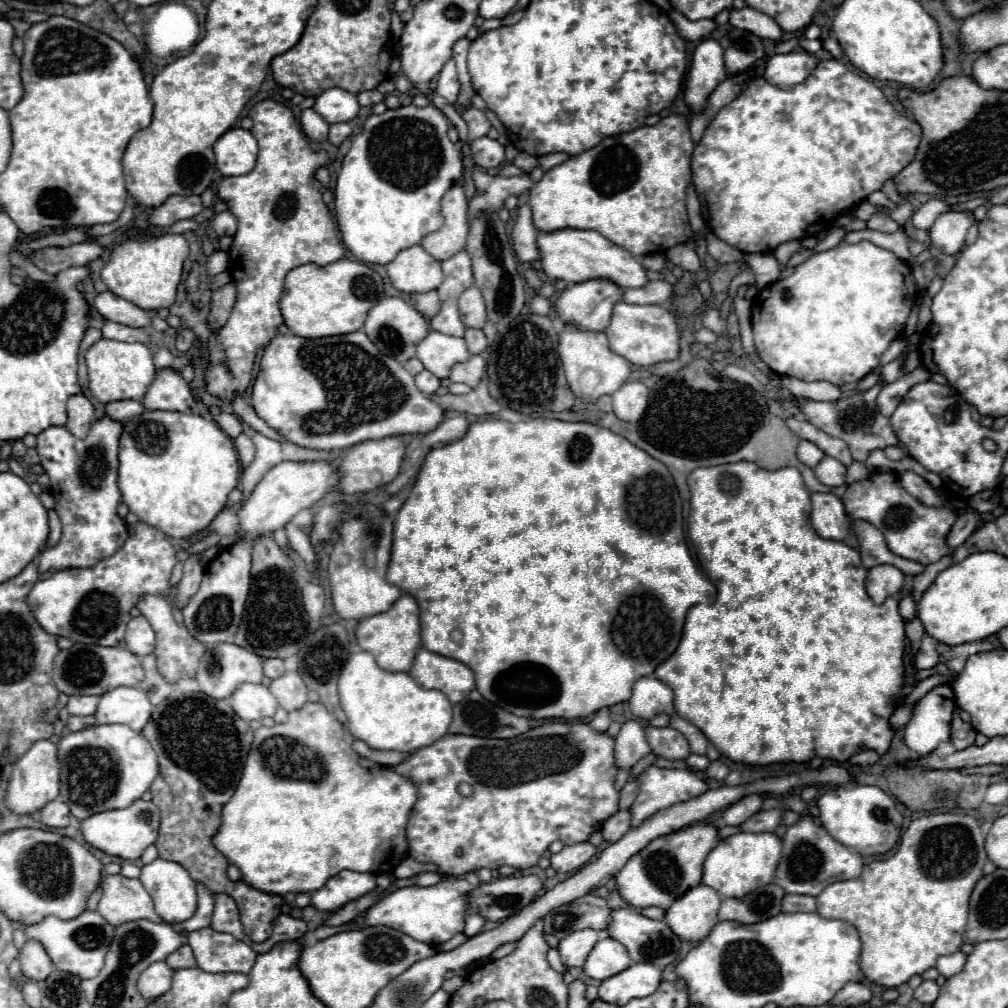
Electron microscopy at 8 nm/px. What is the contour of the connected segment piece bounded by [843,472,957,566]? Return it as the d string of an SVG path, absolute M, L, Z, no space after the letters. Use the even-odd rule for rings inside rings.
M873 472L869 478L851 484L843 496L843 504L849 522L861 518L877 526L885 536L887 548L901 558L927 566L951 552L949 546L945 544L945 536L957 520L955 510L949 506L931 508L921 504L917 498L907 494L907 490L903 490L897 474Z

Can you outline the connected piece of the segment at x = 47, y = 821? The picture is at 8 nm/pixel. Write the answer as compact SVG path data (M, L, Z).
M53 800L41 810L41 822L47 828L65 828L69 826L69 818L71 818L69 808L61 800Z

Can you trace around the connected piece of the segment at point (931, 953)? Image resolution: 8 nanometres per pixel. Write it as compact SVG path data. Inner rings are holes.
M939 812L921 816L913 820L903 832L895 854L865 864L859 878L829 884L817 896L817 912L825 918L851 922L859 930L863 942L861 970L871 982L887 988L901 986L911 976L923 974L925 970L933 968L939 956L953 954L961 948L969 914L969 898L973 886L983 876L983 866L987 860L983 844L985 836L979 828L977 818L971 814Z

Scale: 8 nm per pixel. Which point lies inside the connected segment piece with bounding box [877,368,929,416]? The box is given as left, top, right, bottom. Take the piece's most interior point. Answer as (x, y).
(890, 396)

